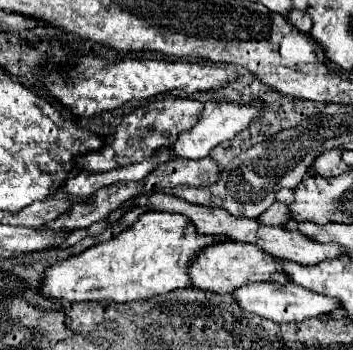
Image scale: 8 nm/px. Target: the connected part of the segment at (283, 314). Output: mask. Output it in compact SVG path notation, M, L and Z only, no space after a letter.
M255 282L255 284L245 284L237 290L231 292L237 304L241 306L243 312L257 314L261 318L273 320L273 322L303 322L307 318L327 314L337 308L337 302L333 298L325 298L321 294L313 294L305 290L303 286L293 286L293 284L277 284L277 282Z

